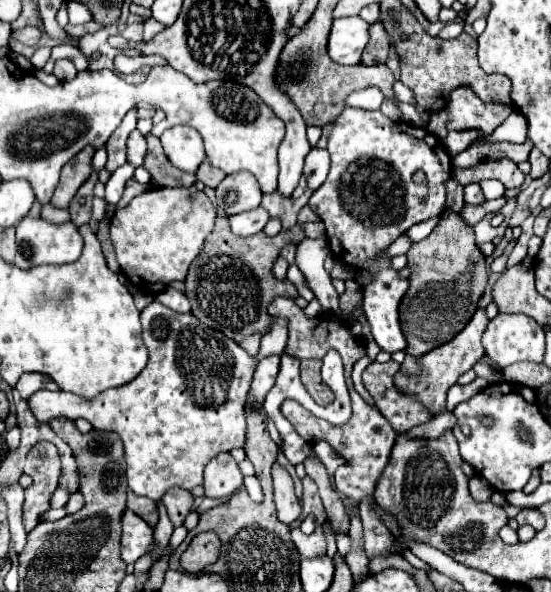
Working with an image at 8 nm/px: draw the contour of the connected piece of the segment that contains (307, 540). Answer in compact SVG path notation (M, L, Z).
M319 525L315 527L315 531L311 535L301 533L301 529L291 529L291 537L303 557L313 557L313 555L325 553L325 535L321 535Z

